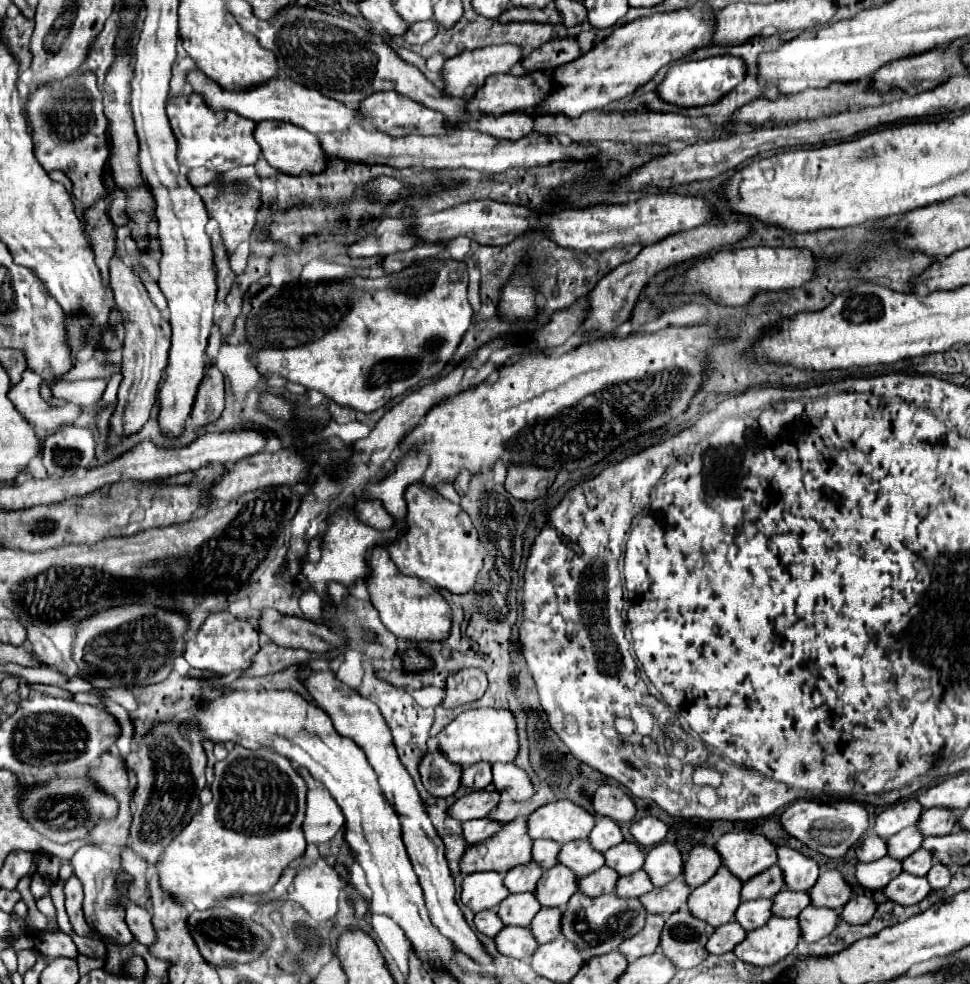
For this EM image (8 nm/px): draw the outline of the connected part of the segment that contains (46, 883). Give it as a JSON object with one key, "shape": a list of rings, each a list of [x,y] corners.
{"shape":[[[34,873],[30,884],[30,891],[36,901],[40,899],[40,897],[49,893],[50,884],[51,881],[49,879],[46,879],[46,877],[42,877],[40,873]]]}

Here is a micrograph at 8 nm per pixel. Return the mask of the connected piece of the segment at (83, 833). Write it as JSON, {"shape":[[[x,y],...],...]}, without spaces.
{"shape":[[[82,773],[22,783],[18,793],[18,809],[22,819],[30,823],[40,835],[54,843],[70,843],[84,841],[102,819],[114,819],[118,815],[118,801],[100,789],[86,773]]]}

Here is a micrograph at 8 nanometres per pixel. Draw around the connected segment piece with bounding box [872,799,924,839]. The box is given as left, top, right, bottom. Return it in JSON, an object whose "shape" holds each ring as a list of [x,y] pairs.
{"shape":[[[906,799],[906,801],[898,801],[890,807],[886,807],[876,823],[874,823],[874,833],[888,839],[892,835],[896,835],[898,831],[910,827],[910,825],[916,825],[920,821],[920,815],[922,815],[924,807],[916,801],[916,799]]]}

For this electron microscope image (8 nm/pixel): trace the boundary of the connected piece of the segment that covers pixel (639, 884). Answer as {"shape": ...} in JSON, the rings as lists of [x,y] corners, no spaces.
{"shape":[[[640,869],[628,877],[620,877],[620,881],[616,885],[616,893],[620,893],[620,897],[640,897],[640,895],[648,893],[650,889],[654,889],[654,885],[644,869]]]}

